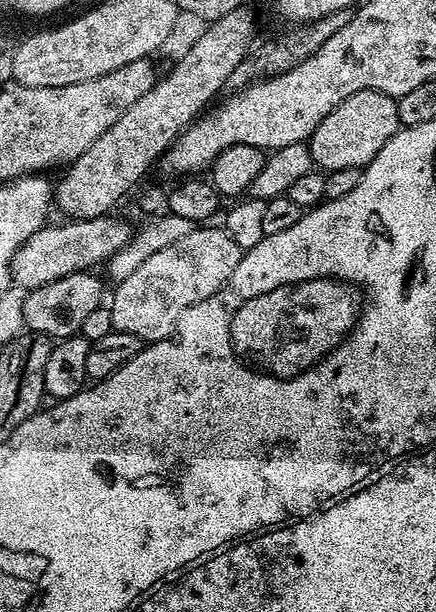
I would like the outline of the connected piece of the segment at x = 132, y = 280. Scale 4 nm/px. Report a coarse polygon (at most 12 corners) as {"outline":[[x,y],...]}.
{"outline":[[215,224],[114,287],[113,331],[150,344],[233,276],[245,251]]}

